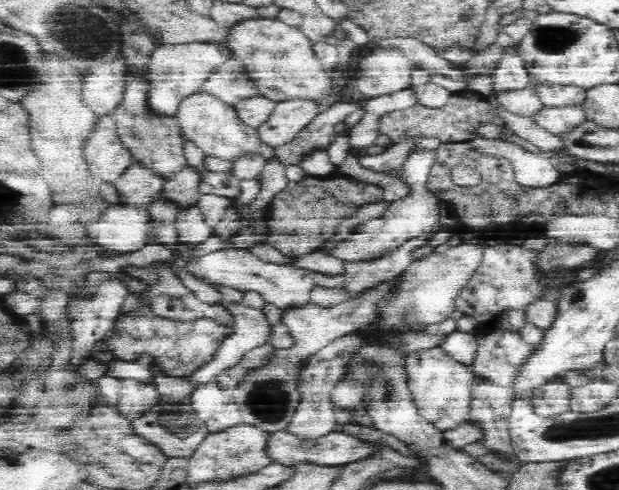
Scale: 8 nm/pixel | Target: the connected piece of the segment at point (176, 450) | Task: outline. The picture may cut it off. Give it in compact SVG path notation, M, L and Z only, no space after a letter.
M142 411L139 417L129 419L133 432L153 444L159 451L169 457L191 457L201 442L208 436L206 427L183 433L171 433L167 426L161 426L157 418L147 421L146 411Z

